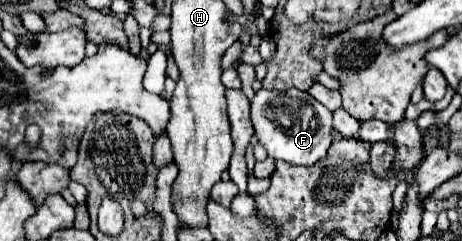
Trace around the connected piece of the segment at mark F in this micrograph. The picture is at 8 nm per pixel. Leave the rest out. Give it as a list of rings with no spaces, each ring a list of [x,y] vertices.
[[[289,88],[285,92],[259,90],[251,100],[251,120],[255,126],[255,136],[275,160],[313,166],[333,144],[333,112],[299,88]]]

